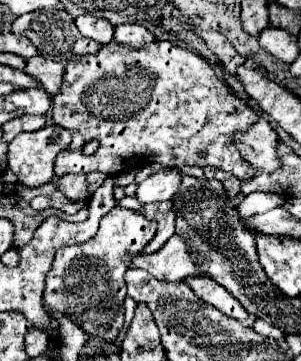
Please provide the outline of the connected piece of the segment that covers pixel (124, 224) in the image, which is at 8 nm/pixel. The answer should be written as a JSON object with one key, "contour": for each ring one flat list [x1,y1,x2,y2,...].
{"contour":[[116,206,102,220,98,234,84,244,60,248,46,278,44,300,48,310,66,314,86,334,106,342,118,342,118,334,124,326,124,298,126,282,124,274,130,260,144,250,158,230,156,220,144,218,144,214]]}

